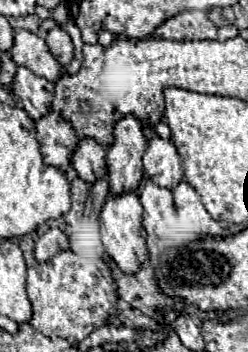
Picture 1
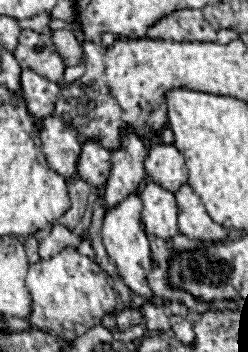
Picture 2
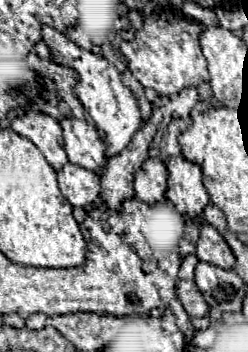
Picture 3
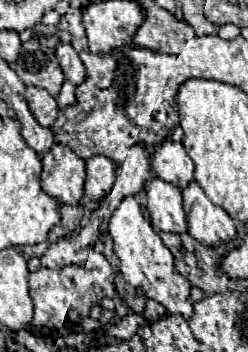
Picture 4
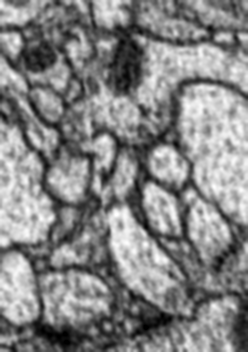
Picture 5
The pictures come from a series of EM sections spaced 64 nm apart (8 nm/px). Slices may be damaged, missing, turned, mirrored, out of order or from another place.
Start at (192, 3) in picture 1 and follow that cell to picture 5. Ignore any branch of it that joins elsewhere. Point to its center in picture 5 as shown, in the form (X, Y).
(114, 5)

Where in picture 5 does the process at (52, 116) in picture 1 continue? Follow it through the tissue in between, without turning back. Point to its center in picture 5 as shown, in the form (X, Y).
(69, 178)

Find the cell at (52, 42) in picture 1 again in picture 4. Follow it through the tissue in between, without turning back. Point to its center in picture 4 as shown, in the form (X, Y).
(69, 61)

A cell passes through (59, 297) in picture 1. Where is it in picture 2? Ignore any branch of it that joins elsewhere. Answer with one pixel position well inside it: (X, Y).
(70, 296)

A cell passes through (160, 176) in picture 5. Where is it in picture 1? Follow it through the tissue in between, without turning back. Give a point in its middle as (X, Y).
(162, 162)

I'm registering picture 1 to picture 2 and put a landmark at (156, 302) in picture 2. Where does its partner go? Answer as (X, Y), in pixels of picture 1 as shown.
(158, 301)

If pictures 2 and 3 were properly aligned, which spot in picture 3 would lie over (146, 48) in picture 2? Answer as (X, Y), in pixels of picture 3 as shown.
(117, 306)

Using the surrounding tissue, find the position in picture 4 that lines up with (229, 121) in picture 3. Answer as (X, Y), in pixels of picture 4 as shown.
(9, 231)

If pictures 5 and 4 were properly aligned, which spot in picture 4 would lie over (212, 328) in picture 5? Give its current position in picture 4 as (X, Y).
(211, 324)

